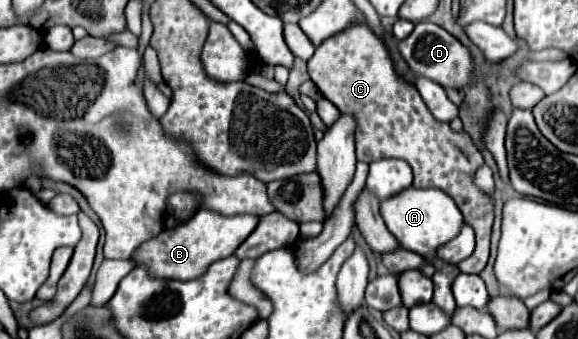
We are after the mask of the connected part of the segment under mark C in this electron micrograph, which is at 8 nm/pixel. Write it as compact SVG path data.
M355 23L347 29L331 35L329 39L325 39L315 49L315 55L309 59L307 65L309 65L309 77L319 87L323 97L327 97L333 105L337 105L339 111L357 111L357 133L359 135L355 135L355 145L357 145L359 161L371 163L371 161L387 159L387 157L403 159L413 169L413 187L415 189L435 187L453 197L453 201L457 203L459 211L465 217L465 223L471 225L477 235L477 247L475 247L473 255L469 255L465 261L461 261L459 269L461 269L461 273L481 273L483 267L487 265L487 257L489 257L493 203L491 203L489 195L485 195L485 193L477 191L477 187L473 187L473 179L471 179L473 171L477 167L481 167L481 163L483 163L483 155L477 149L477 145L473 143L473 139L465 131L453 131L449 127L449 123L437 121L431 115L431 111L423 103L415 85L405 81L397 73L395 61L387 49L387 45L381 39L377 39L373 35L373 31L369 27L365 27L363 23Z

